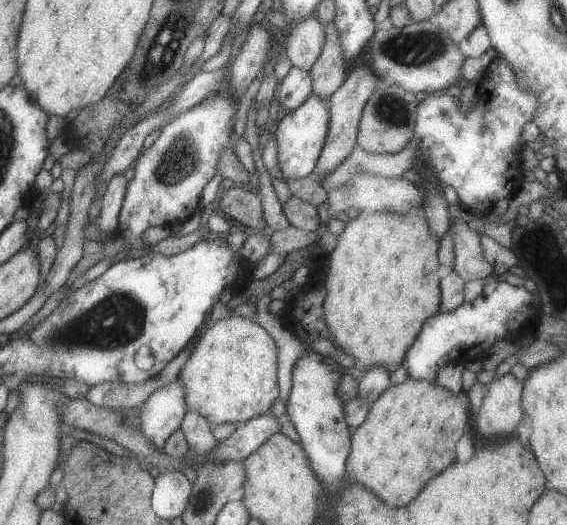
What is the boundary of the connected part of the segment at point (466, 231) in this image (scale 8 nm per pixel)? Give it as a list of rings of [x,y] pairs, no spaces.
[[[465,221],[450,225],[454,243],[454,272],[466,283],[493,275],[493,265],[484,257],[481,236],[470,229]]]

